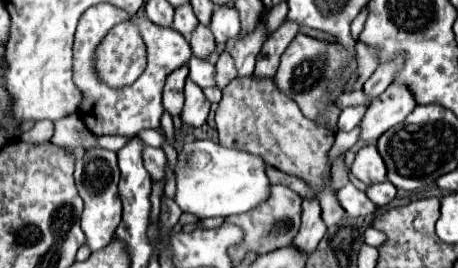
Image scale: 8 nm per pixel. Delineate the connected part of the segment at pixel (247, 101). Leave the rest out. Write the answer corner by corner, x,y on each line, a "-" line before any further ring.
254,75
246,79
236,77
224,87
222,93
222,103
218,103
215,115
220,145
250,151
266,159
268,165
300,177
316,191
322,205
324,223
332,227
342,221
346,217
344,209
336,199
336,191
330,187
328,151
334,145
334,135
328,135
324,127
306,119
292,99
276,91
274,79
256,79

